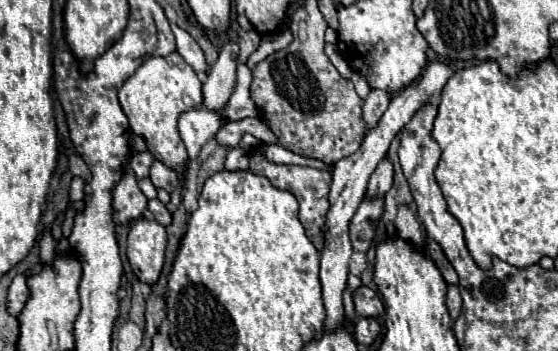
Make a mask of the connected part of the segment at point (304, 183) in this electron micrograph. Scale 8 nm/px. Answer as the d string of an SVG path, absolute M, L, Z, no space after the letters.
M256 150L250 156L250 172L266 176L276 188L288 190L296 196L300 202L300 222L306 228L306 236L310 242L322 250L324 248L324 222L326 222L326 212L330 208L328 204L328 190L330 190L330 178L332 174L328 170L318 170L318 168L308 168L308 166L282 166L282 164L272 164L264 158L262 150Z

